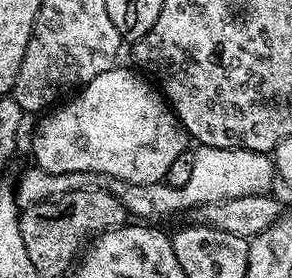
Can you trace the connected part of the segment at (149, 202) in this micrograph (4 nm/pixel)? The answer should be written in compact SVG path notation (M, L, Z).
M197 145L194 154L193 171L190 172L189 183L182 188L174 188L162 182L135 185L132 182L118 180L108 173L50 173L37 166L30 166L16 184L16 198L20 207L45 202L67 192L84 189L100 189L109 191L123 204L129 215L136 215L144 222L158 222L161 216L170 216L176 212L196 209L204 203L218 203L222 200L237 199L238 196L264 194L275 183L275 163L268 154L254 153L248 149L214 148L212 145Z

